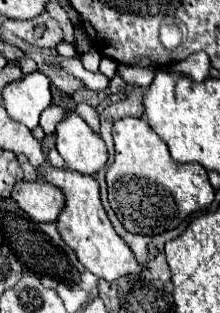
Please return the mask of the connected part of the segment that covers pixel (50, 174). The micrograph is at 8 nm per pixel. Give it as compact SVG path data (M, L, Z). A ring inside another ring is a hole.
M49 160L37 168L37 174L41 176L43 182L49 182L51 186L63 190L65 194L65 206L57 218L57 230L63 238L63 242L75 250L79 262L93 272L97 278L113 282L125 274L139 272L141 266L133 258L133 252L129 246L117 236L113 230L107 212L103 210L103 204L99 200L99 184L93 176L81 174L69 168L55 168Z

